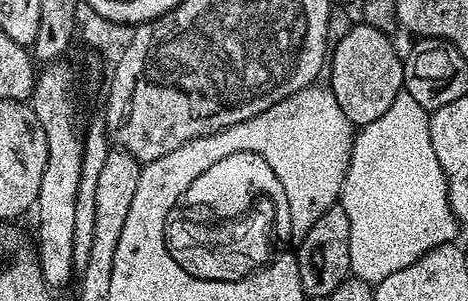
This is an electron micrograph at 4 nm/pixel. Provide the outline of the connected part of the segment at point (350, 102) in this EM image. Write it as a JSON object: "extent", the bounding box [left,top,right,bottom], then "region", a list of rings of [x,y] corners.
{"extent":[327,24,403,128],"region":[[[366,24],[353,26],[341,39],[336,39],[327,62],[328,89],[333,91],[335,100],[339,100],[339,108],[343,108],[343,116],[360,128],[379,120],[395,96],[403,89],[403,58],[393,47],[393,42],[386,31]]]}

